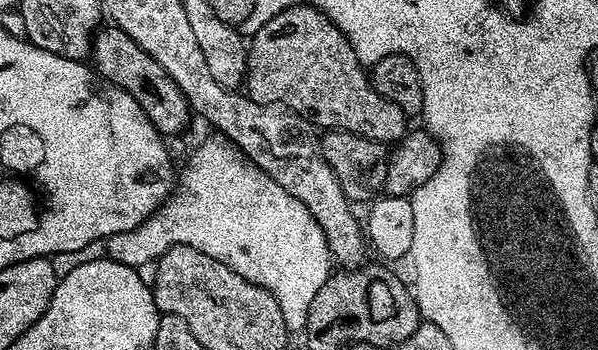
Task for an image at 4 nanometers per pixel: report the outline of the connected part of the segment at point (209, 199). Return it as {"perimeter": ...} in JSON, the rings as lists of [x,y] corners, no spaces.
{"perimeter":[[[211,133],[211,136],[192,153],[187,159],[187,168],[181,171],[181,182],[176,186],[173,197],[169,197],[162,202],[159,208],[150,215],[145,221],[136,223],[133,229],[128,231],[116,231],[105,240],[107,244],[106,258],[112,263],[120,263],[129,269],[137,269],[146,263],[155,263],[160,257],[169,250],[170,247],[192,247],[201,253],[205,253],[209,257],[213,257],[217,261],[221,261],[221,265],[225,265],[229,269],[233,269],[233,273],[237,273],[241,277],[245,277],[253,285],[257,285],[261,289],[265,289],[277,301],[277,305],[281,305],[281,317],[285,317],[285,325],[288,332],[302,332],[307,325],[309,317],[309,305],[313,305],[313,297],[317,297],[317,292],[321,289],[321,285],[325,285],[325,281],[333,274],[333,260],[327,249],[327,242],[323,236],[323,230],[317,225],[317,221],[309,213],[309,209],[305,209],[305,205],[301,205],[301,201],[297,201],[297,197],[293,197],[281,185],[277,185],[277,181],[273,181],[273,177],[269,177],[255,163],[252,163],[231,140],[218,133]]]}

